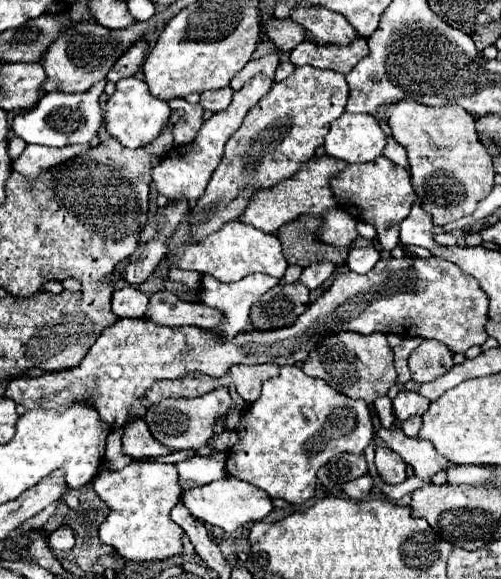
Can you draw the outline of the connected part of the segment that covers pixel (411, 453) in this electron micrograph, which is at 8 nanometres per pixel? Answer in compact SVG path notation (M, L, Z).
M382 427L376 433L394 453L398 453L408 465L414 467L416 477L430 479L434 473L446 469L448 459L438 455L430 441L422 441L418 437L408 437L400 427Z

